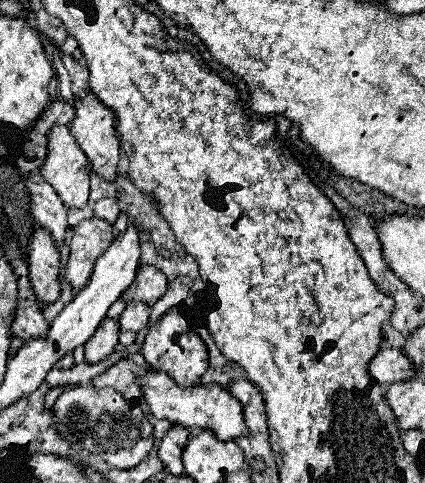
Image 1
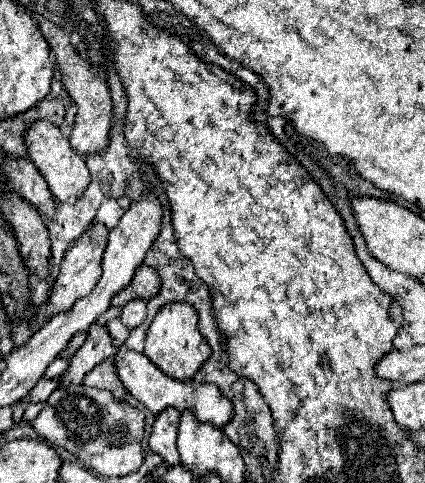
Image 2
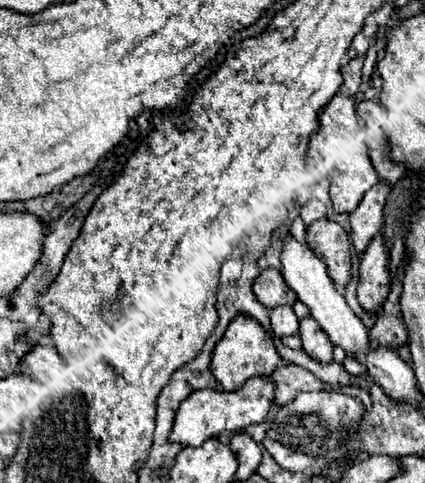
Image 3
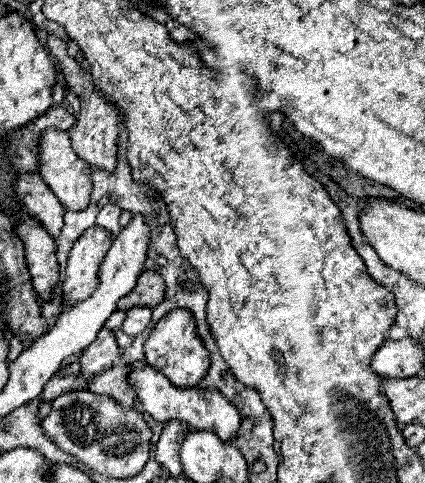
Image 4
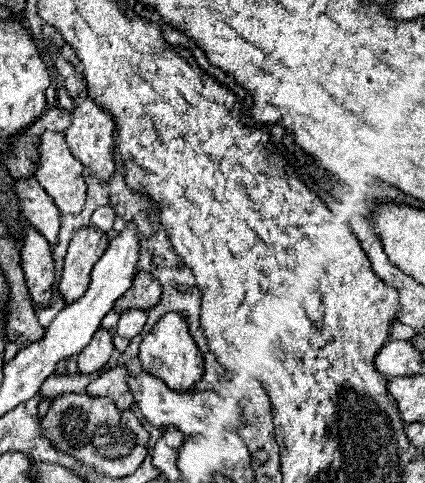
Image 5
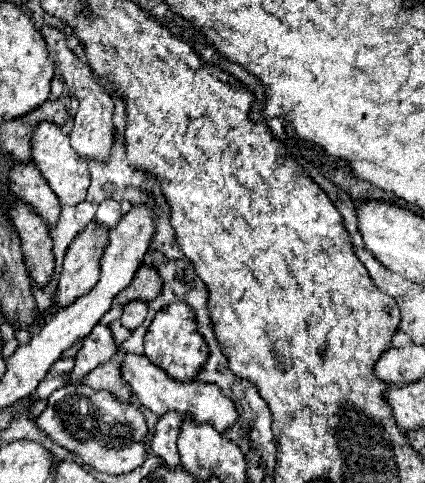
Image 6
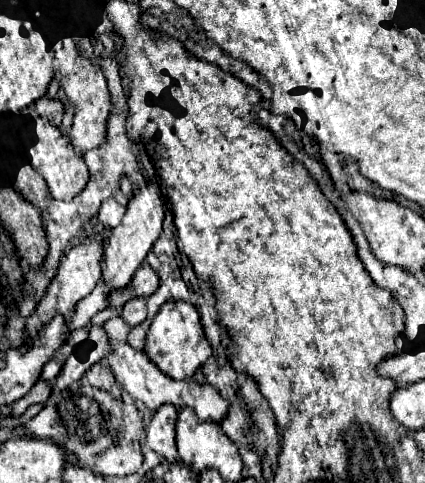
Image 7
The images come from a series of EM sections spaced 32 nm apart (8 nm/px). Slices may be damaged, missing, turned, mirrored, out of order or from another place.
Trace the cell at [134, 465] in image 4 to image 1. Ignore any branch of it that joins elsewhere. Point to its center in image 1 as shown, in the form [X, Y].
[108, 426]

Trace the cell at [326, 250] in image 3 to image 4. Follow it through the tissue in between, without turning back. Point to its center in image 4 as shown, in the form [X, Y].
[82, 274]

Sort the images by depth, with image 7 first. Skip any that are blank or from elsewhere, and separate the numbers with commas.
7, 2, 6, 4, 5, 1, 3

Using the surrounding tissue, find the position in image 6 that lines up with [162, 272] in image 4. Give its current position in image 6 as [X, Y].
[160, 266]

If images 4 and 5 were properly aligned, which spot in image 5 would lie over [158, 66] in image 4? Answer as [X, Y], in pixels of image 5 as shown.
[152, 67]

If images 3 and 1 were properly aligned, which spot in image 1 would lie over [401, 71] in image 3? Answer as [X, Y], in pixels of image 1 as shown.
[28, 74]

